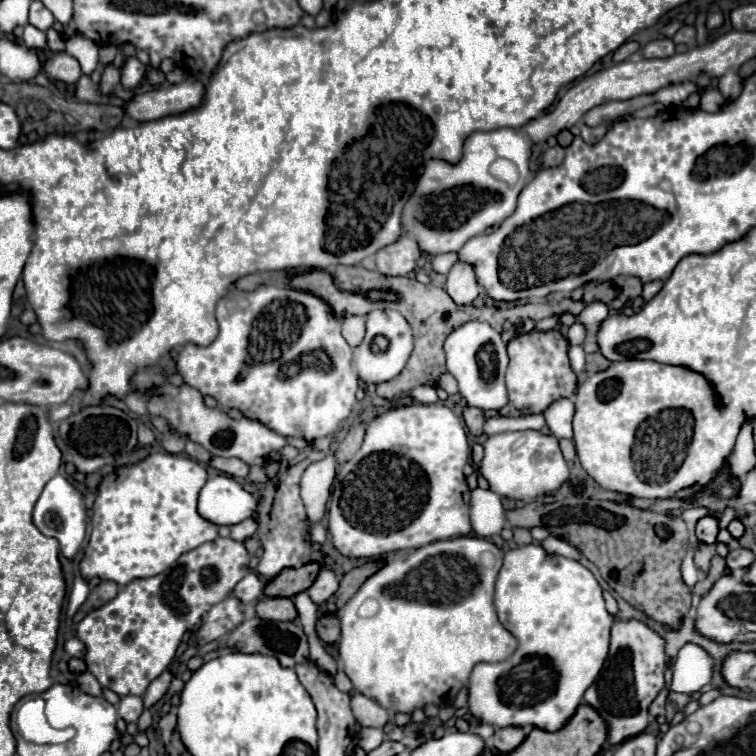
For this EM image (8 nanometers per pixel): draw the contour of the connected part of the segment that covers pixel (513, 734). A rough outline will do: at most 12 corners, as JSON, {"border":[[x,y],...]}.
{"border":[[495,728],[493,746],[511,752],[525,740],[525,728]]}

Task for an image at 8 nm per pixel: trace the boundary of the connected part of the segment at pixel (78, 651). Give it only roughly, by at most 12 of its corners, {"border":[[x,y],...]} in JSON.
{"border":[[77,636],[65,642],[65,652],[73,658],[85,656],[85,644]]}

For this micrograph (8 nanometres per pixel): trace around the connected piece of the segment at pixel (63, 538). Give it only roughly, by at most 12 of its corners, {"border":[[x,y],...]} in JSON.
{"border":[[61,474],[43,490],[33,522],[73,558],[85,538],[83,494]]}

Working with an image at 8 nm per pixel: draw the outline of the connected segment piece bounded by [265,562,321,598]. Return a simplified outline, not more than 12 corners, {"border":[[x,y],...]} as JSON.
{"border":[[319,562],[285,568],[265,594],[291,598],[315,582]]}

